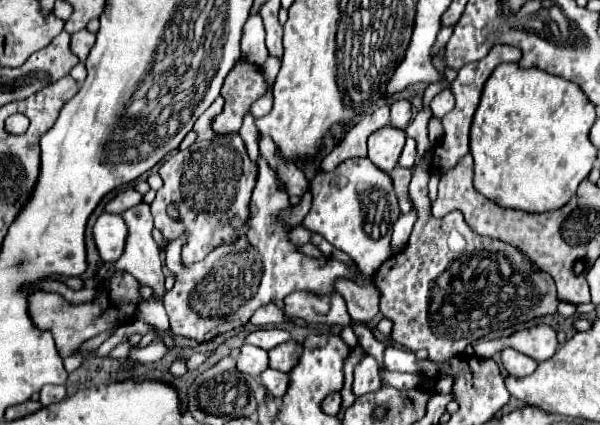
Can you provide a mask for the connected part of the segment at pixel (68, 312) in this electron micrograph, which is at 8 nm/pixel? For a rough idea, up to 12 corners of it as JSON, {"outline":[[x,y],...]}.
{"outline":[[125,271],[99,281],[91,301],[29,295],[35,327],[69,357],[99,333],[131,323],[143,285]]}

